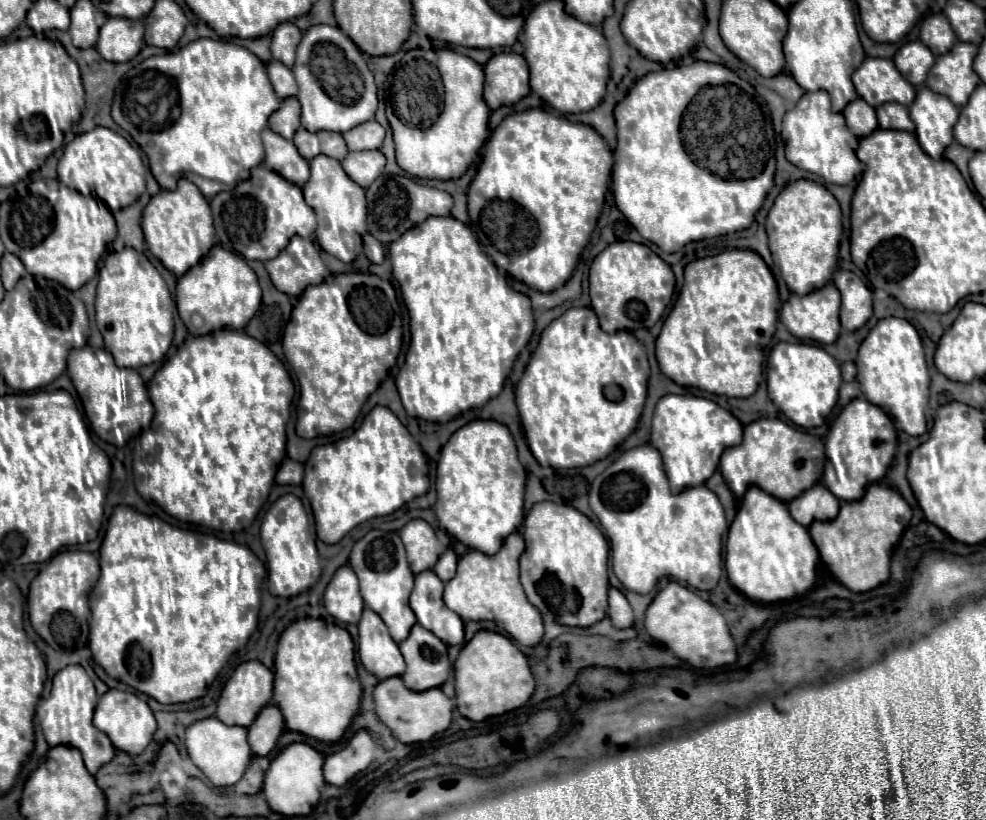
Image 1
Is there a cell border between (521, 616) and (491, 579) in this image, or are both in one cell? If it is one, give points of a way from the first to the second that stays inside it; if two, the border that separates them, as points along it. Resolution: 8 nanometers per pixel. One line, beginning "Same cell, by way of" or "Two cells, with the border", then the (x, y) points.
Same cell, by way of (505, 598)

